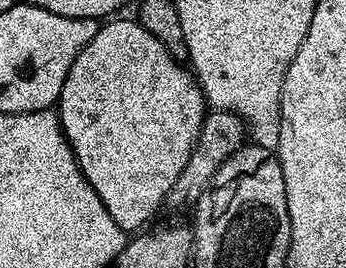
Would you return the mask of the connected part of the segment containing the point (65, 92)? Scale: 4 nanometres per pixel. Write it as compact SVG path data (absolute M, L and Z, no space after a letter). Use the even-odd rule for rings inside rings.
M115 17L104 22L100 26L97 37L93 37L93 41L89 41L89 45L85 45L85 49L81 49L77 61L73 61L65 85L59 94L57 114L59 123L63 126L63 131L67 135L67 140L71 143L75 159L79 162L79 168L83 176L93 185L93 189L101 197L101 201L109 209L109 215L113 217L113 221L117 221L120 229L125 233L135 233L146 228L150 224L147 222L158 213L159 206L161 208L164 206L166 197L173 189L177 177L181 177L181 169L185 169L185 161L189 161L189 157L193 153L197 137L201 133L203 117L207 114L209 108L204 100L203 91L199 88L198 79L180 60L173 58L167 52L165 44L157 41L157 37L153 37L153 33L146 31L134 18L119 18L123 17Z

